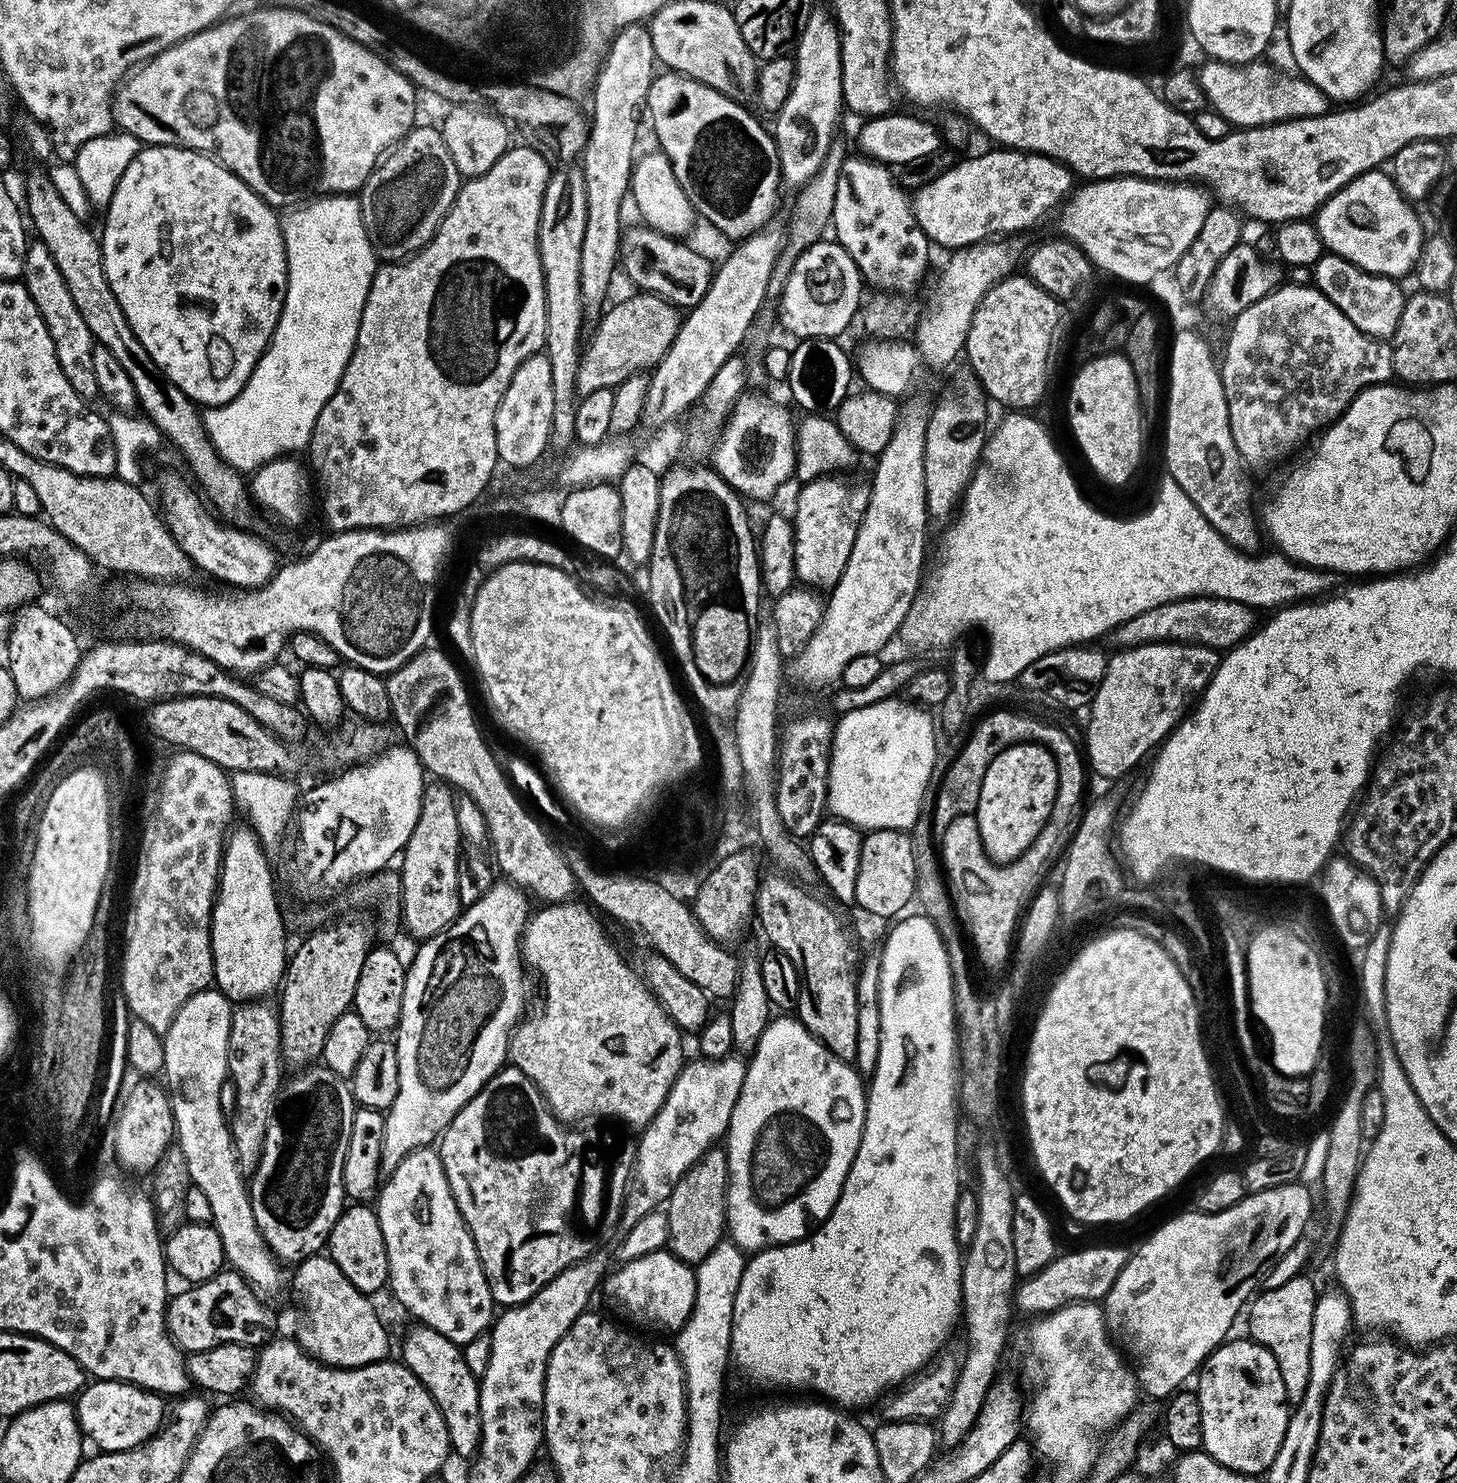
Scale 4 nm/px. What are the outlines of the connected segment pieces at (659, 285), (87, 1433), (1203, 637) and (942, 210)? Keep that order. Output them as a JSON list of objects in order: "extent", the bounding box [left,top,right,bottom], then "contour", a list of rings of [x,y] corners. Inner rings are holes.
[{"extent":[619,226,710,310],"contour":[[[649,226],[623,229],[620,238],[619,267],[637,285],[637,289],[653,292],[675,307],[690,310],[700,304],[708,292],[710,268],[700,252],[684,245],[683,241],[665,236]]]},{"extent":[74,1379,166,1452],"contour":[[[93,1379],[79,1393],[76,1406],[74,1404],[74,1419],[80,1425],[80,1431],[90,1441],[96,1440],[100,1436],[100,1452],[125,1452],[130,1450],[128,1440],[140,1432],[140,1436],[145,1436],[147,1440],[156,1435],[157,1431],[153,1428],[155,1424],[158,1429],[166,1416],[165,1405],[156,1408],[156,1404],[161,1400],[159,1395],[155,1395],[153,1400],[148,1400],[152,1394],[139,1384],[129,1384],[127,1388],[120,1388],[122,1380],[98,1380]],[[76,1410],[76,1413],[75,1413]],[[148,1424],[148,1428],[144,1428]]]},{"extent":[1112,597,1258,652],"contour":[[[1189,597],[1174,603],[1163,603],[1151,610],[1143,611],[1124,624],[1120,624],[1112,634],[1119,649],[1134,648],[1152,642],[1191,643],[1206,645],[1224,652],[1237,646],[1255,631],[1258,624],[1255,609],[1244,603],[1230,602],[1228,599],[1212,597]]]},{"extent":[910,151,1073,250],"contour":[[[992,151],[996,152],[984,152],[981,156],[972,156],[969,160],[960,160],[957,164],[950,165],[929,184],[922,185],[916,196],[914,192],[910,200],[912,213],[917,226],[927,234],[933,245],[941,244],[944,248],[950,248],[949,250],[965,250],[989,238],[999,237],[999,232],[1020,232],[1023,228],[1032,228],[1039,220],[1046,219],[1060,203],[1061,207],[1073,191],[1073,173],[1058,160],[1039,156],[1037,152]]]}]

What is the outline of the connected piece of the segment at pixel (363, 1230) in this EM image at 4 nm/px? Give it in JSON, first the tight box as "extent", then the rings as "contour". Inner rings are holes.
{"extent":[326,1203,388,1292],"contour":[[[349,1203],[326,1237],[326,1255],[338,1266],[338,1270],[359,1292],[385,1291],[388,1283],[388,1259],[386,1238],[382,1238],[382,1226],[376,1217],[375,1207]]]}

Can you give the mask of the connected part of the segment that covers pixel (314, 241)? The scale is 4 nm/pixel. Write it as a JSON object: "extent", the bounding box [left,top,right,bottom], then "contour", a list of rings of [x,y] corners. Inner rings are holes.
{"extent":[202,194,378,474],"contour":[[[324,194],[316,199],[320,200],[314,201],[315,199],[313,199],[295,210],[289,211],[285,215],[289,216],[283,217],[282,220],[284,249],[288,259],[288,285],[286,286],[286,298],[282,306],[282,314],[278,318],[272,340],[268,343],[268,349],[256,361],[256,366],[253,368],[250,378],[245,382],[241,392],[223,406],[209,407],[202,416],[204,428],[208,431],[208,440],[213,448],[216,449],[217,456],[241,474],[252,474],[257,468],[270,463],[276,457],[283,457],[285,454],[299,454],[298,452],[303,453],[307,449],[308,443],[312,440],[314,426],[318,422],[318,414],[322,414],[322,406],[326,406],[326,402],[330,402],[334,390],[338,390],[338,382],[350,362],[353,350],[356,349],[358,326],[362,318],[362,310],[366,306],[366,298],[370,294],[372,279],[378,267],[378,257],[376,251],[372,248],[371,242],[368,241],[368,235],[362,222],[362,214],[360,213],[360,201],[355,195]]]}

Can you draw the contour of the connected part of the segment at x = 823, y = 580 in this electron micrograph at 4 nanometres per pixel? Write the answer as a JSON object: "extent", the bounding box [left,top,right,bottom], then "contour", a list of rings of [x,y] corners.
{"extent":[796,478,865,590],"contour":[[[817,478],[805,483],[796,500],[796,578],[816,590],[831,590],[839,581],[864,516],[865,493],[851,492],[836,479],[840,478]]]}

